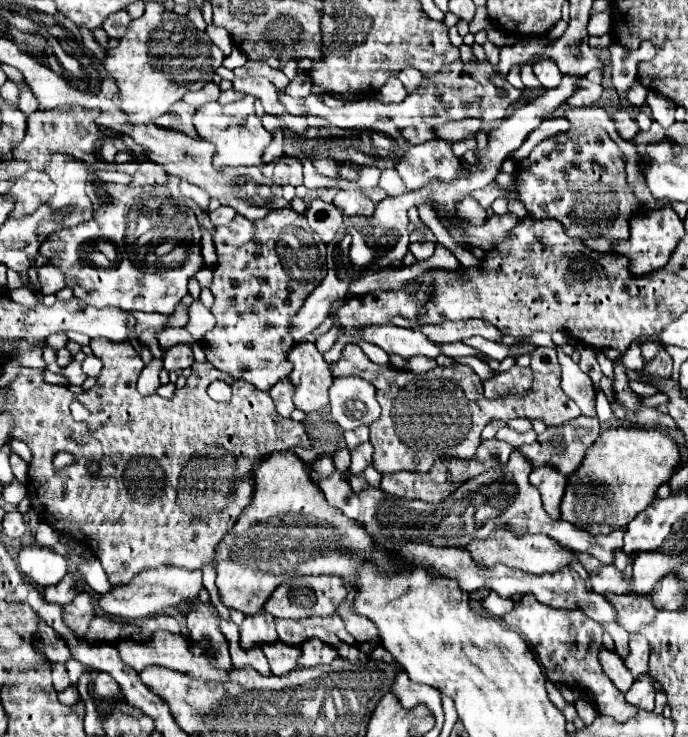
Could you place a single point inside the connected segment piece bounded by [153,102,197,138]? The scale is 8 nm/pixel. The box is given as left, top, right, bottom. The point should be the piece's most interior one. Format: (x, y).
(179, 117)

